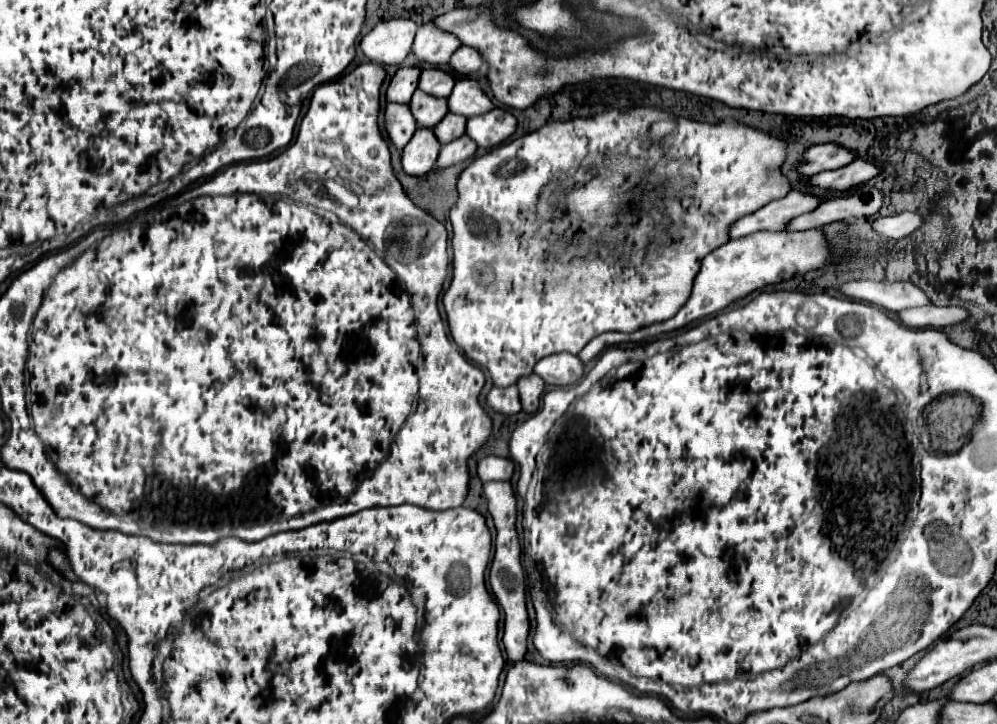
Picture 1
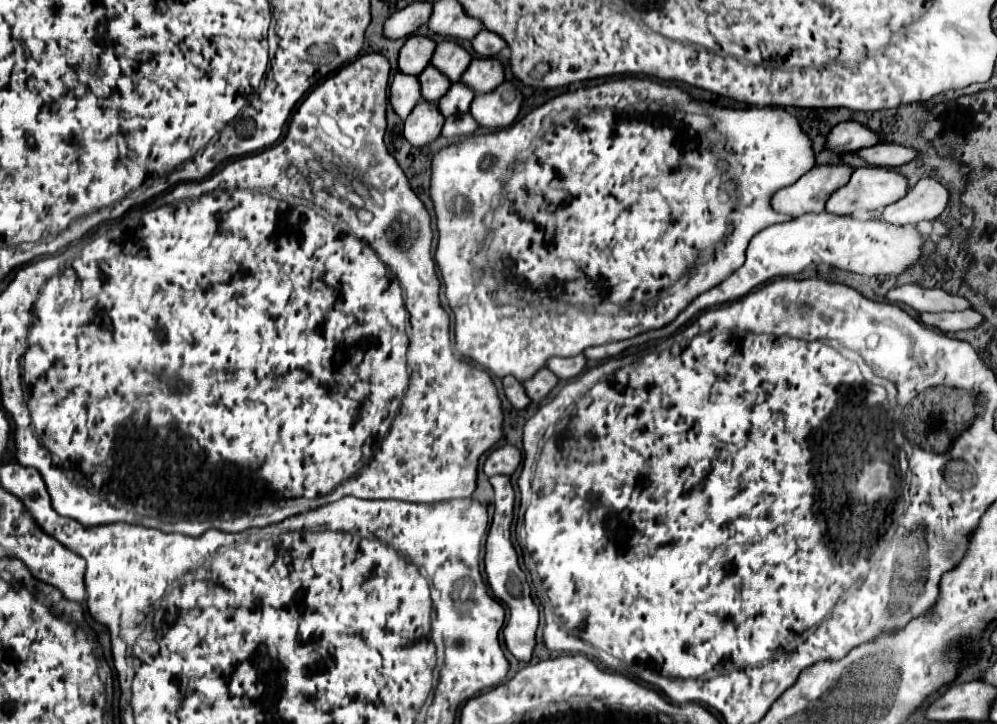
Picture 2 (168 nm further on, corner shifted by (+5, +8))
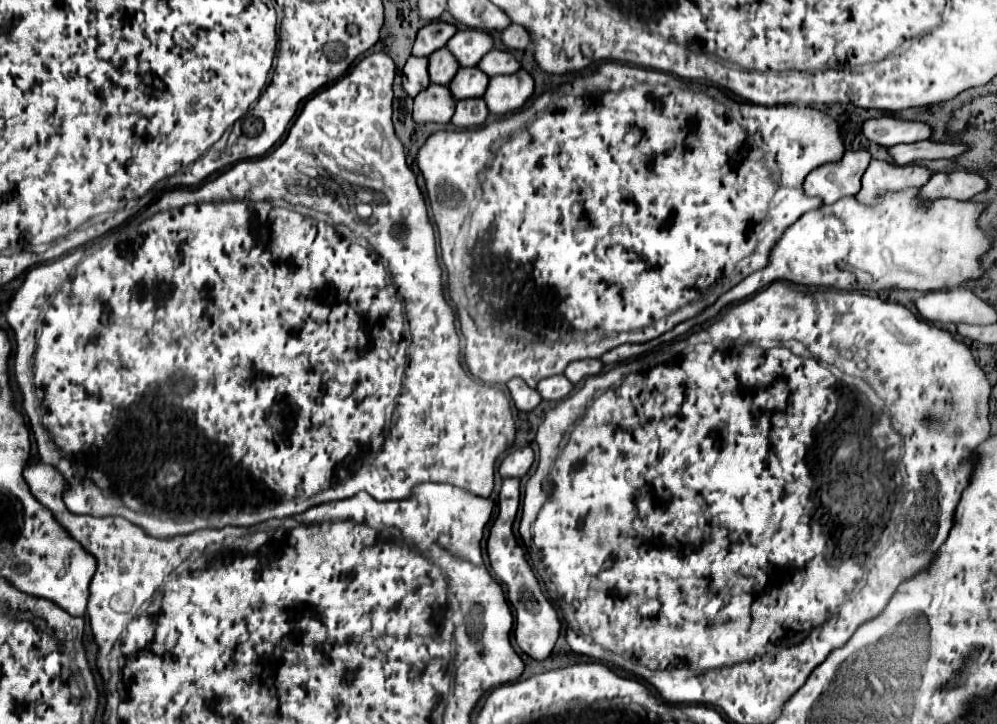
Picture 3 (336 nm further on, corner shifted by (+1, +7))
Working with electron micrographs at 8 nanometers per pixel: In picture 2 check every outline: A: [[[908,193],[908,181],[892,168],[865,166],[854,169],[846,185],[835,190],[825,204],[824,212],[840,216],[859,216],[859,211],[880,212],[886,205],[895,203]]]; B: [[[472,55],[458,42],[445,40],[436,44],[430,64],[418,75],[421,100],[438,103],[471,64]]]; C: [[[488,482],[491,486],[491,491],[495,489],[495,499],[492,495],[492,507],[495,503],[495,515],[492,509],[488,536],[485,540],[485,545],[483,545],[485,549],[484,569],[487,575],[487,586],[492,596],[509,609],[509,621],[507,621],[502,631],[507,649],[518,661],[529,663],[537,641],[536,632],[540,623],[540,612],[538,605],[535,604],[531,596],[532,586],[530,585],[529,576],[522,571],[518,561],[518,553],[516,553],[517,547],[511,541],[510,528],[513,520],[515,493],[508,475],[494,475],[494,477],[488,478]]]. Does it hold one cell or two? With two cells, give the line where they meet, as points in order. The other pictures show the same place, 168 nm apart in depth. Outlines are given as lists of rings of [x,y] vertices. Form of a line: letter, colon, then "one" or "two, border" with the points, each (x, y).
A: one
B: two, border (429, 64), (434, 66), (452, 83)
C: one

